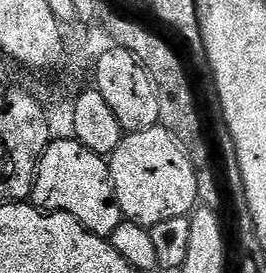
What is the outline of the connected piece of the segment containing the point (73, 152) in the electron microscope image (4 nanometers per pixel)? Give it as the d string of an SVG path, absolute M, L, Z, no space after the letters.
M51 140L38 161L34 190L31 191L29 200L35 209L72 215L72 219L80 222L87 233L95 233L96 236L107 239L124 219L120 203L114 197L114 184L110 178L107 158L96 155L96 151L88 151L88 147L76 140Z

